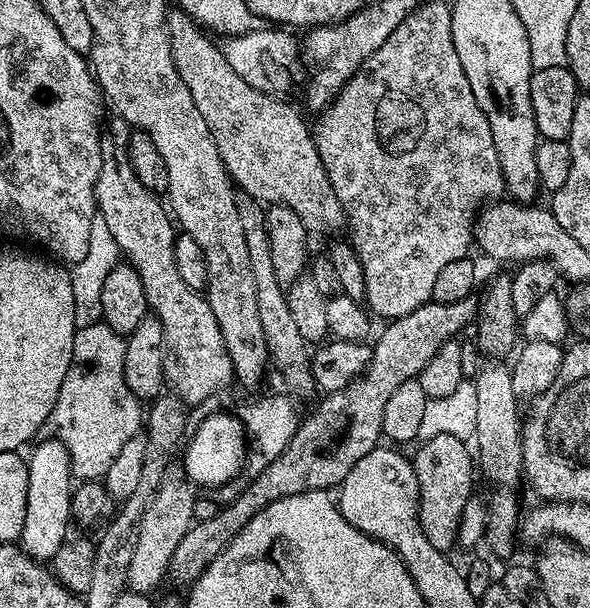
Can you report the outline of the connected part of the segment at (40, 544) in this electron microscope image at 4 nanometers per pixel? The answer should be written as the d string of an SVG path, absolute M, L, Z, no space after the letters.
M54 437L44 438L44 443L29 455L28 505L25 506L25 523L21 536L24 553L31 559L50 561L69 539L67 526L72 526L71 493L73 476L71 458L67 447Z

